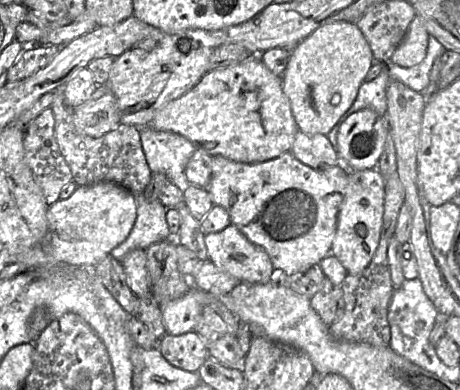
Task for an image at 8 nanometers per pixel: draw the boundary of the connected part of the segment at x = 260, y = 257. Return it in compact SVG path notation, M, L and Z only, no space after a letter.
M232 224L204 237L208 260L241 283L273 280L273 266L267 253L250 242Z

